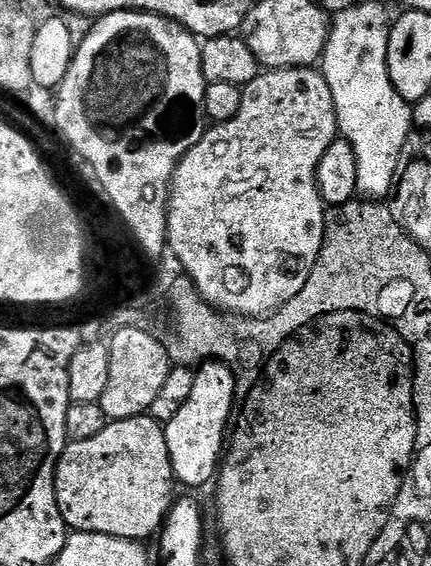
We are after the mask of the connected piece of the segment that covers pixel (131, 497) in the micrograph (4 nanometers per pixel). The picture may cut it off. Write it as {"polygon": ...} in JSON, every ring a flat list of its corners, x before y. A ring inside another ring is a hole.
{"polygon":[[151,414,117,419,90,441,69,442,56,462,56,504,65,528,73,532,102,533,119,539,148,541,163,526,174,502,174,476,166,449,164,427]]}

